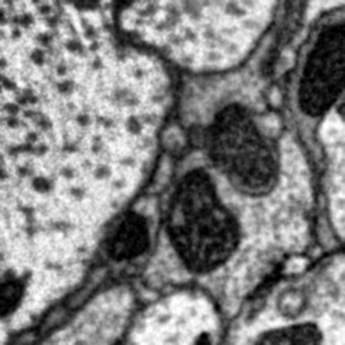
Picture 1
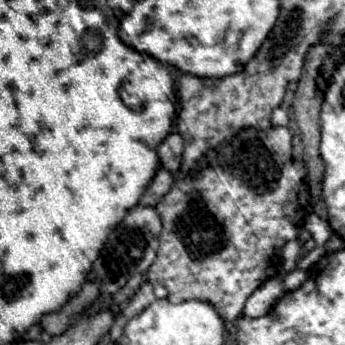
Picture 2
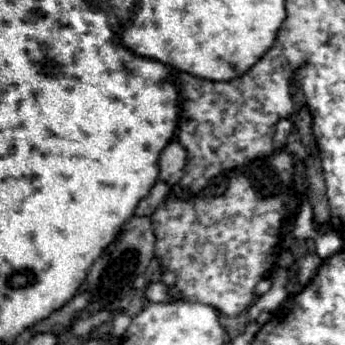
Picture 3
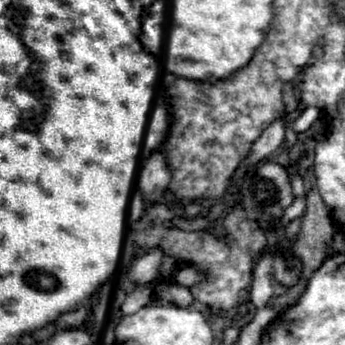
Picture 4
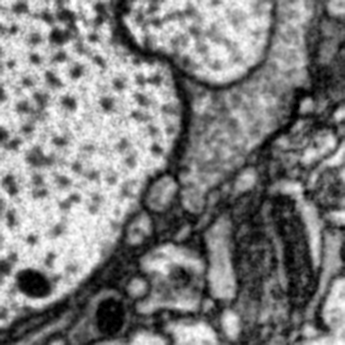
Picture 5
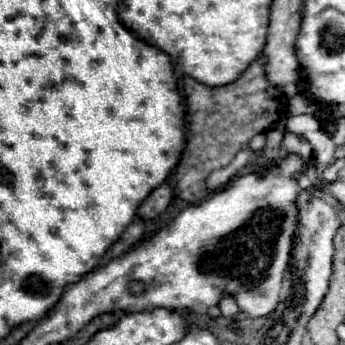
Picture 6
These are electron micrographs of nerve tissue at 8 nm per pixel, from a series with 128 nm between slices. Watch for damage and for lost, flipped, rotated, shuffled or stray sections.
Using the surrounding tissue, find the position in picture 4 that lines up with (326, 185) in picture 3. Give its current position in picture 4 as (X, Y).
(317, 184)

